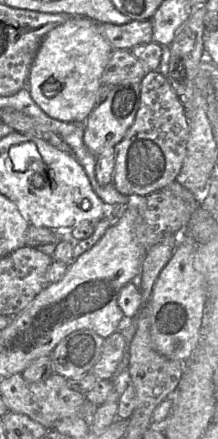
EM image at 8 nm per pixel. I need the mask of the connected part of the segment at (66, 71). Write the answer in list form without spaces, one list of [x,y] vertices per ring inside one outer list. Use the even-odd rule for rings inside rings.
[[[71,17],[43,39],[29,73],[28,90],[51,118],[83,124],[96,107],[101,76],[114,51],[99,32],[99,24],[87,17]]]

